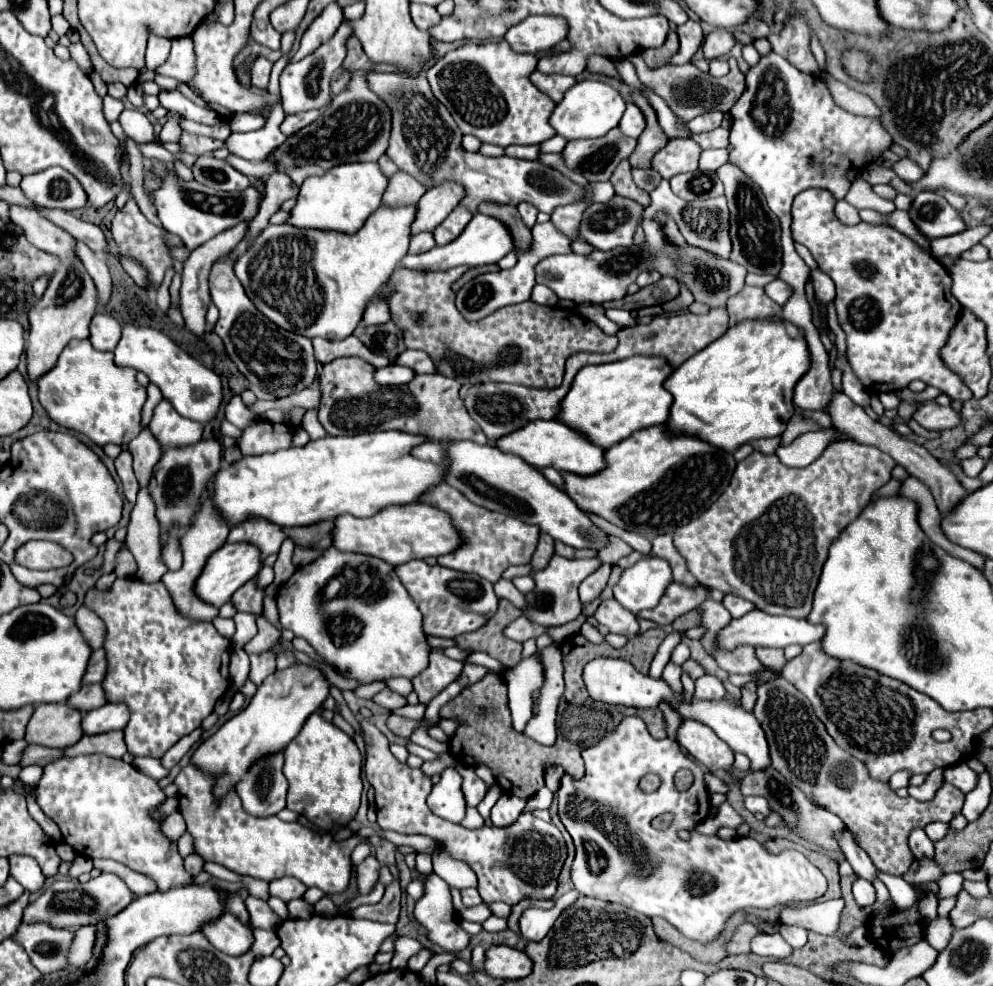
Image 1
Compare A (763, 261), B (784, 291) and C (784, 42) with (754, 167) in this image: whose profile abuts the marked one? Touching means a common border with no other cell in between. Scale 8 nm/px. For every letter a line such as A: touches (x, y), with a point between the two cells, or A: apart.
A: touches (767, 206)
B: touches (788, 285)
C: touches (795, 66)

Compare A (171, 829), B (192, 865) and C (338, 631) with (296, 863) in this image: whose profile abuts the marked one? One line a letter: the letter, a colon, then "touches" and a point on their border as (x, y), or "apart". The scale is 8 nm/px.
A: touches (183, 819)
B: touches (200, 855)
C: apart

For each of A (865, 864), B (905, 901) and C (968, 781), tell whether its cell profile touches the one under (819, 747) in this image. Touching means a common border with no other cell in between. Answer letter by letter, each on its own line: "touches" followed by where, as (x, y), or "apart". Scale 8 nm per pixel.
A: touches (863, 850)
B: touches (890, 874)
C: touches (955, 786)

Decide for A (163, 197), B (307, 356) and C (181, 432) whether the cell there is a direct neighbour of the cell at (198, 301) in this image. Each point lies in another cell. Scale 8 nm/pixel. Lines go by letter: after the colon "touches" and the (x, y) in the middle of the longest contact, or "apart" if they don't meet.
A: touches (218, 234)
B: touches (209, 273)
C: apart

